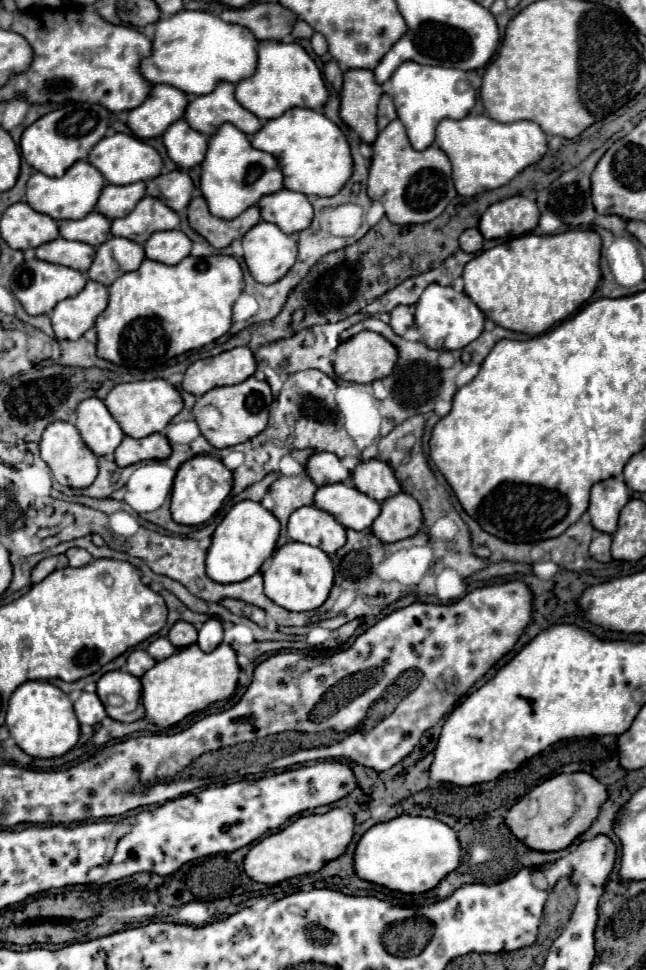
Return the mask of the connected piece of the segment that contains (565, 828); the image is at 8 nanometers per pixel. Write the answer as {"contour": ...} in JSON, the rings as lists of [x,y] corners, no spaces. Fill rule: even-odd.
{"contour":[[[574,772],[574,774],[560,774],[554,776],[542,784],[538,784],[528,796],[524,796],[518,804],[514,804],[504,822],[510,828],[510,832],[528,848],[538,852],[552,852],[552,850],[564,850],[572,844],[572,840],[588,830],[592,820],[598,816],[600,806],[606,800],[606,786],[602,786],[596,778],[588,776],[586,772]],[[536,800],[540,810],[532,820],[524,820],[526,802]]]}

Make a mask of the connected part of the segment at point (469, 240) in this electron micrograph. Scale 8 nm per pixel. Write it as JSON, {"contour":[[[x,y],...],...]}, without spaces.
{"contour":[[[470,228],[470,230],[466,230],[460,236],[460,248],[464,252],[480,252],[482,244],[484,244],[484,238],[482,238],[482,234],[480,234],[478,228]]]}

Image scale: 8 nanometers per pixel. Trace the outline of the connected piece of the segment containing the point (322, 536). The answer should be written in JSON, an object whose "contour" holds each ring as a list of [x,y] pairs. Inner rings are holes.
{"contour":[[[318,506],[298,508],[288,520],[288,536],[290,540],[320,548],[328,556],[336,554],[346,544],[346,528]]]}

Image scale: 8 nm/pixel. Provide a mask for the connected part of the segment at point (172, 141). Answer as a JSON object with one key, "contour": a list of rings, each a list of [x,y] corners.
{"contour":[[[182,118],[168,126],[168,130],[162,134],[162,142],[170,160],[180,168],[198,166],[200,160],[204,160],[204,148],[208,148],[208,136],[188,128]]]}

